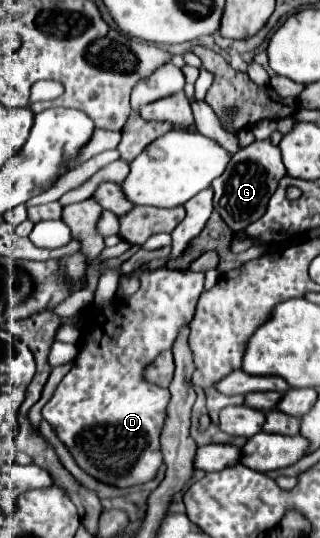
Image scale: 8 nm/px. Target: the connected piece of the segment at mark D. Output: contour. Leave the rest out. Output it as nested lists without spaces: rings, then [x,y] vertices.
[[[159,268],[155,272],[139,272],[141,288],[127,300],[115,300],[107,310],[93,310],[89,322],[85,324],[85,340],[79,340],[79,354],[71,372],[61,380],[55,396],[43,406],[43,418],[51,424],[57,438],[67,446],[73,460],[81,470],[85,470],[95,480],[115,486],[131,488],[145,484],[157,476],[159,466],[163,464],[163,454],[159,448],[159,436],[163,422],[167,418],[167,402],[171,392],[143,380],[143,370],[153,362],[159,352],[169,350],[173,340],[179,336],[181,326],[189,324],[197,300],[203,292],[205,274],[199,272],[177,272],[169,268]]]

